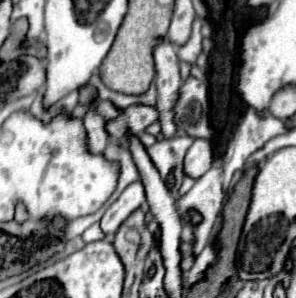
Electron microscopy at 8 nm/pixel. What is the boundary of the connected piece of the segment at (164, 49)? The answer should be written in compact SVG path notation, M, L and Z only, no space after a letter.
M164 40L162 44L156 46L154 60L156 60L154 86L158 90L156 110L160 116L162 134L166 140L170 140L178 130L178 126L174 122L174 106L178 102L178 90L182 86L178 58L176 58L176 46L168 44L168 40Z

